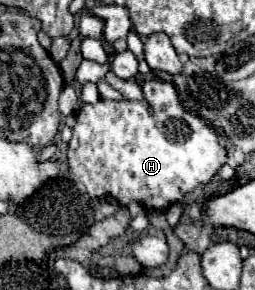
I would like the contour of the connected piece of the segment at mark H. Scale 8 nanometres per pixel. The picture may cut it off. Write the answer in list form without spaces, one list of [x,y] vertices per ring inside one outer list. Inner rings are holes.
[[[146,80],[144,84],[142,84],[142,94],[144,94],[144,100],[98,100],[98,104],[82,104],[80,106],[80,110],[78,110],[78,114],[76,114],[76,124],[74,124],[74,128],[72,128],[72,132],[74,132],[74,136],[72,136],[72,140],[68,142],[68,168],[70,168],[70,172],[72,172],[72,180],[76,182],[76,184],[80,184],[86,192],[88,192],[88,196],[90,198],[116,198],[122,206],[126,206],[126,204],[130,204],[130,202],[140,202],[144,208],[148,208],[148,210],[166,210],[166,206],[170,206],[170,204],[174,204],[174,202],[180,202],[186,194],[190,194],[196,186],[200,186],[200,184],[208,184],[212,178],[214,178],[214,174],[226,164],[226,148],[220,144],[220,136],[218,136],[218,132],[212,128],[212,126],[208,126],[206,124],[206,120],[204,118],[200,118],[200,116],[196,116],[196,114],[192,114],[192,112],[188,112],[184,106],[182,106],[182,102],[180,102],[180,98],[178,98],[178,92],[176,92],[176,88],[174,88],[174,84],[170,84],[170,82],[162,82],[162,80]]]

